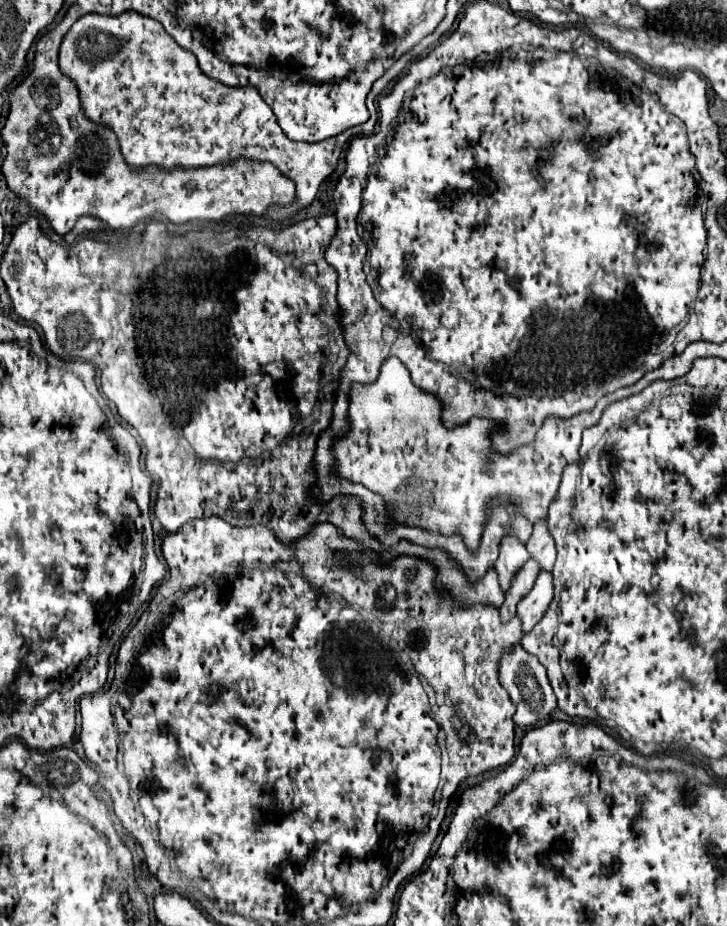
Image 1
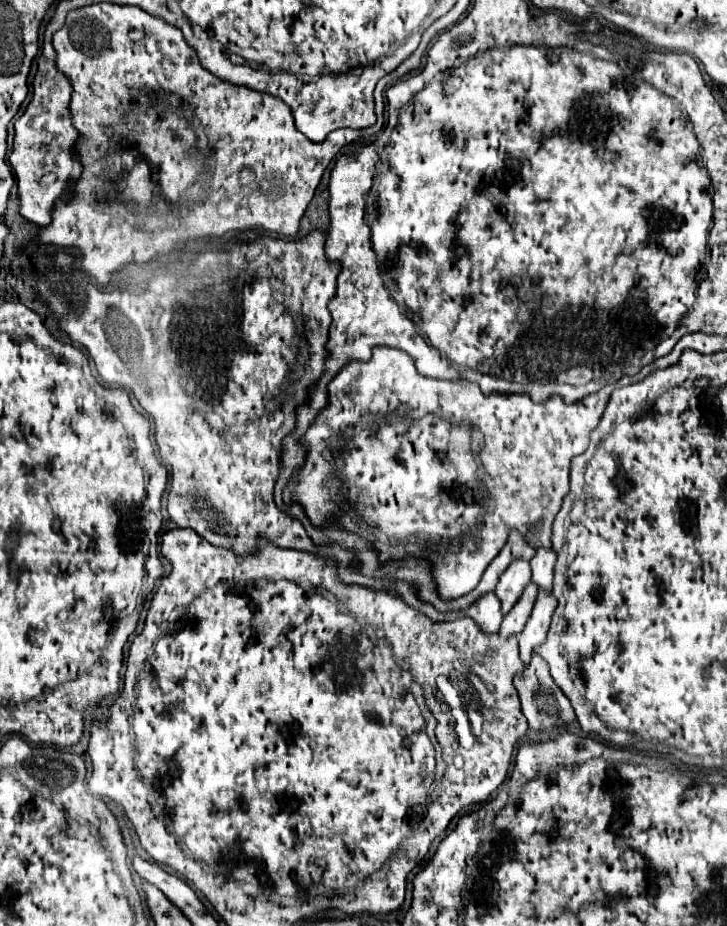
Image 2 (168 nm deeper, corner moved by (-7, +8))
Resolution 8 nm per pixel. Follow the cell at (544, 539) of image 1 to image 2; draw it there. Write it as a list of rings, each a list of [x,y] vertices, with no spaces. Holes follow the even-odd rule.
[[[539,549],[531,559],[531,581],[543,591],[551,591],[555,559],[557,555],[553,549]]]

